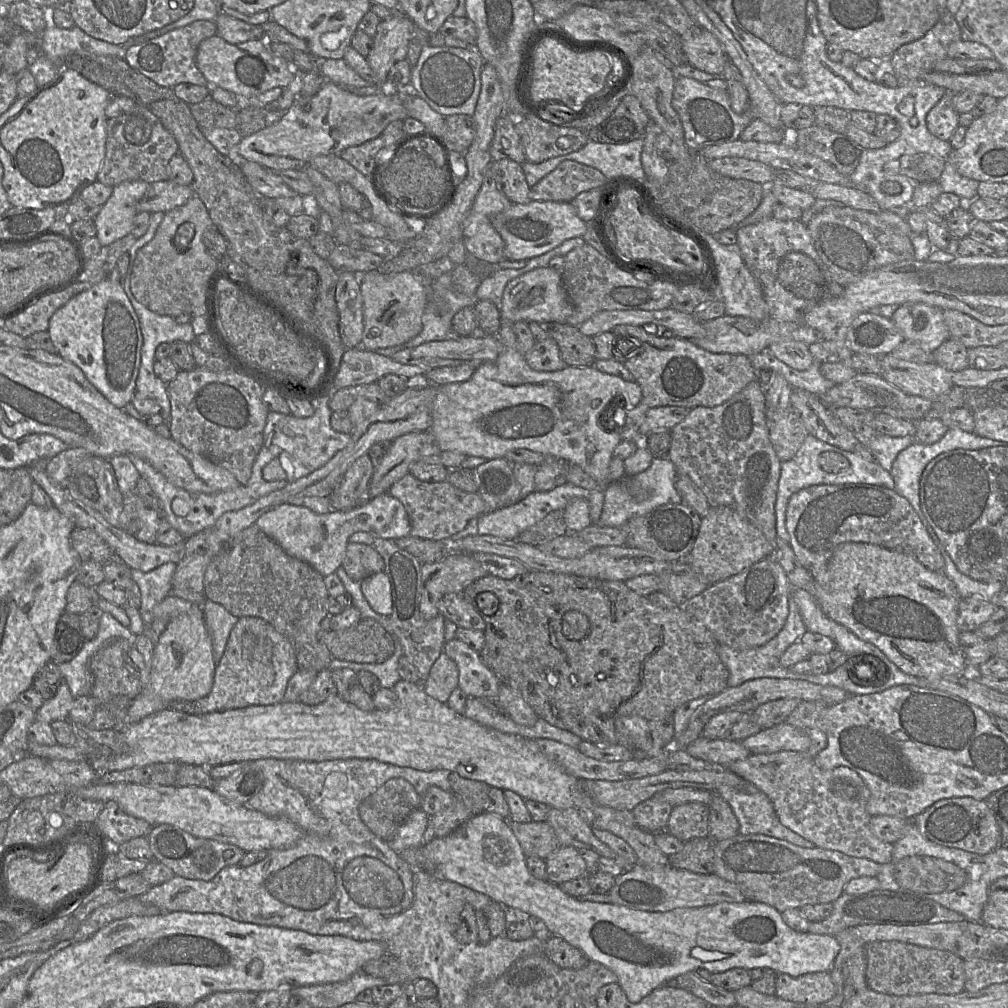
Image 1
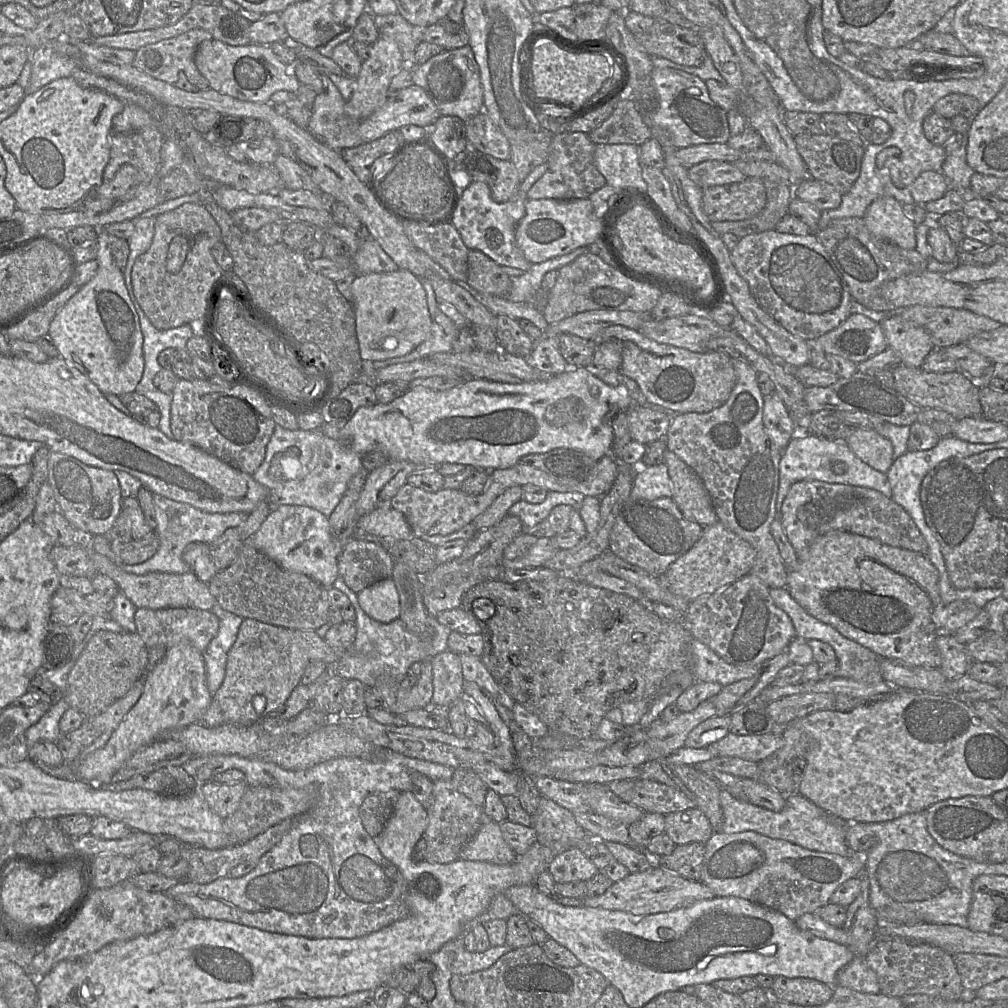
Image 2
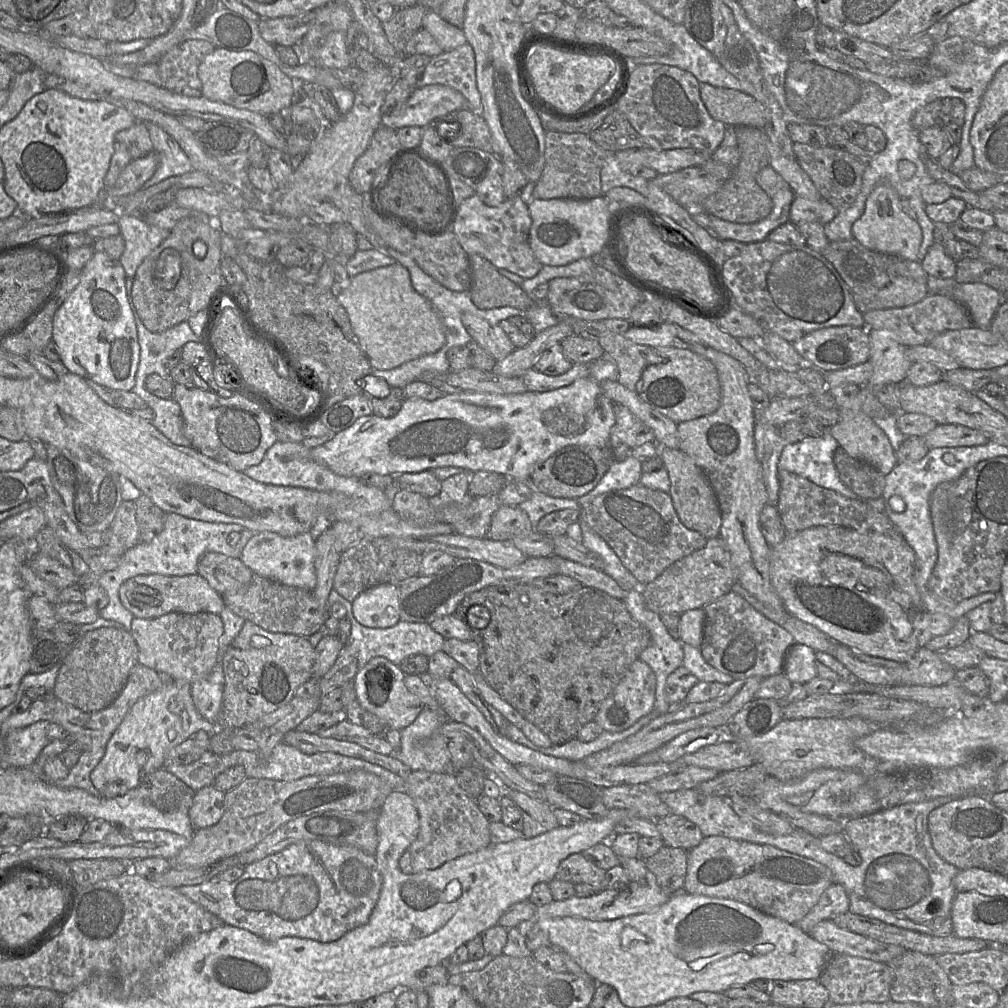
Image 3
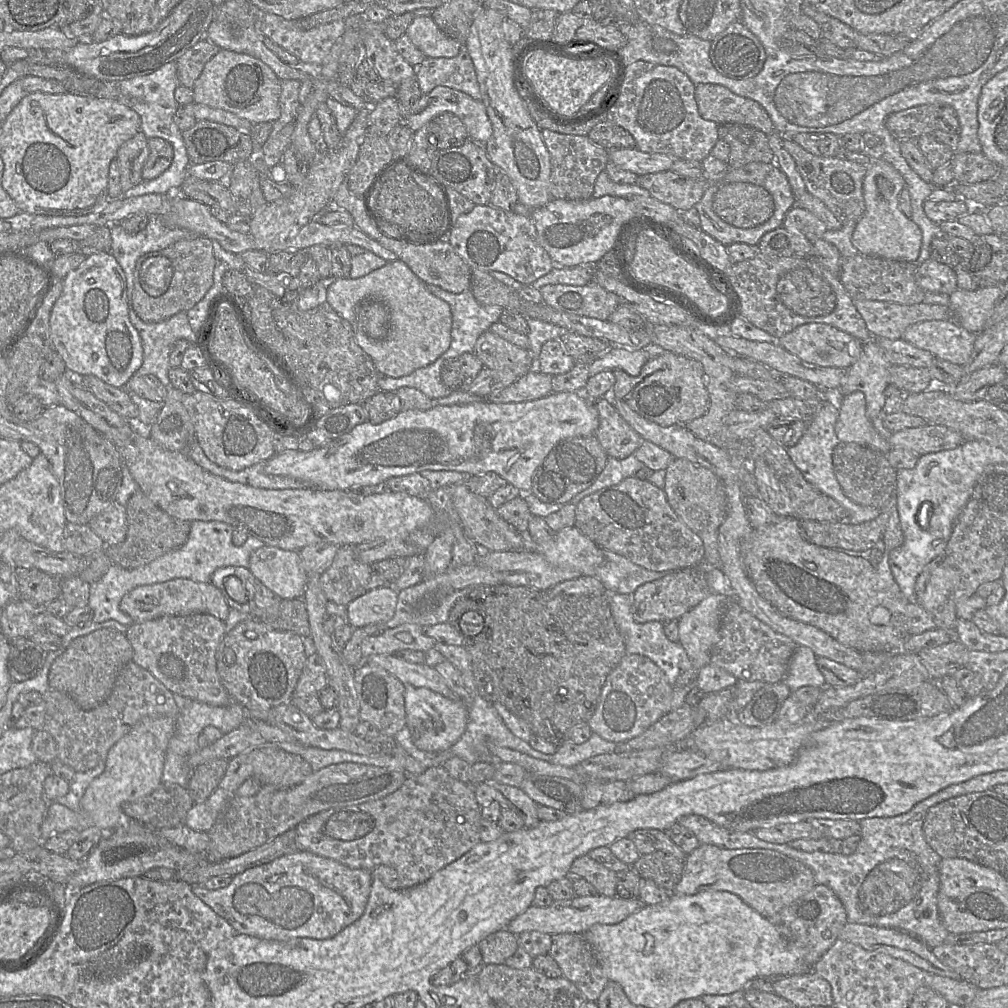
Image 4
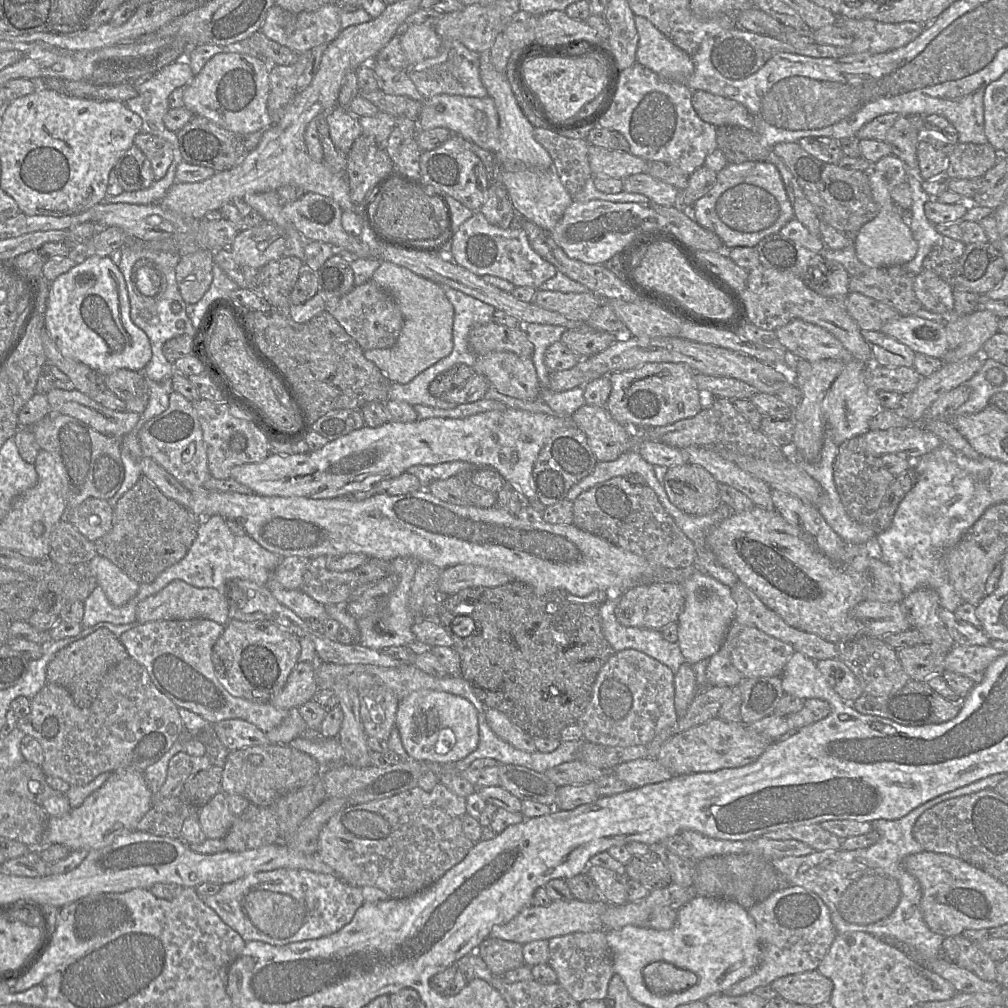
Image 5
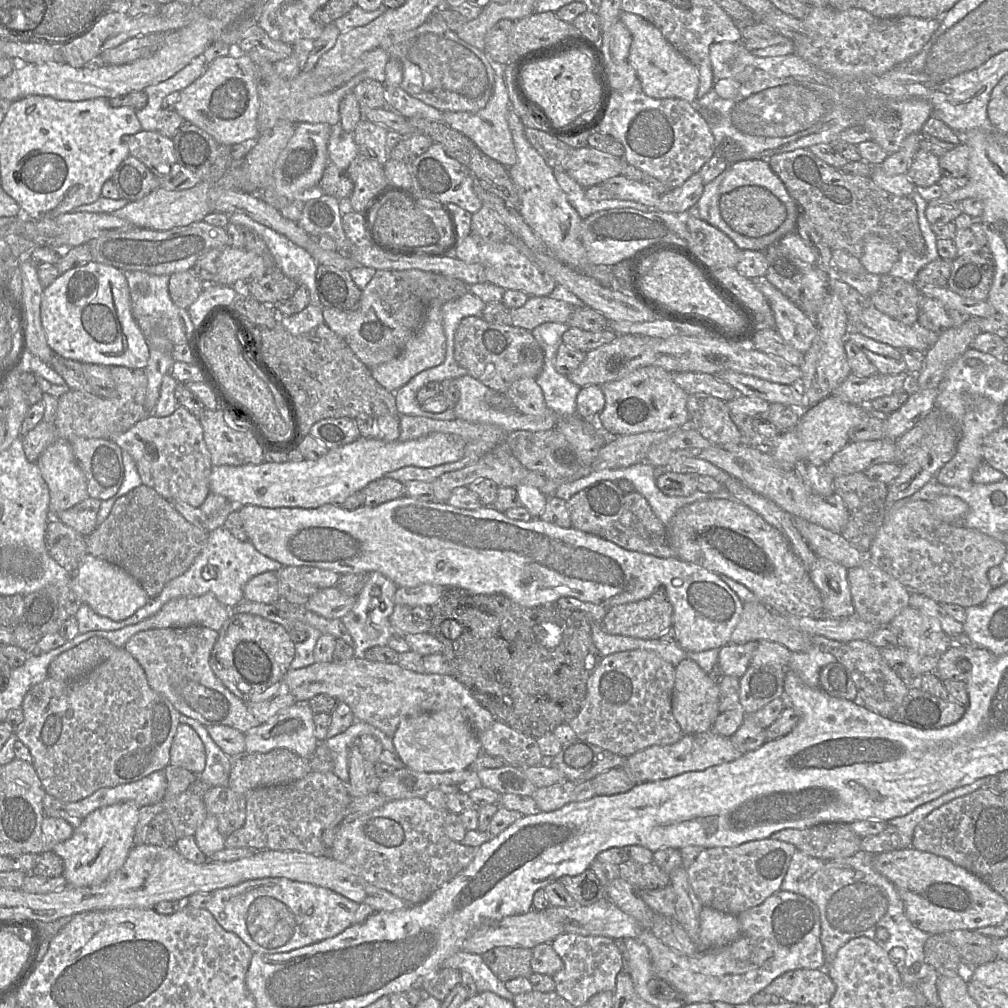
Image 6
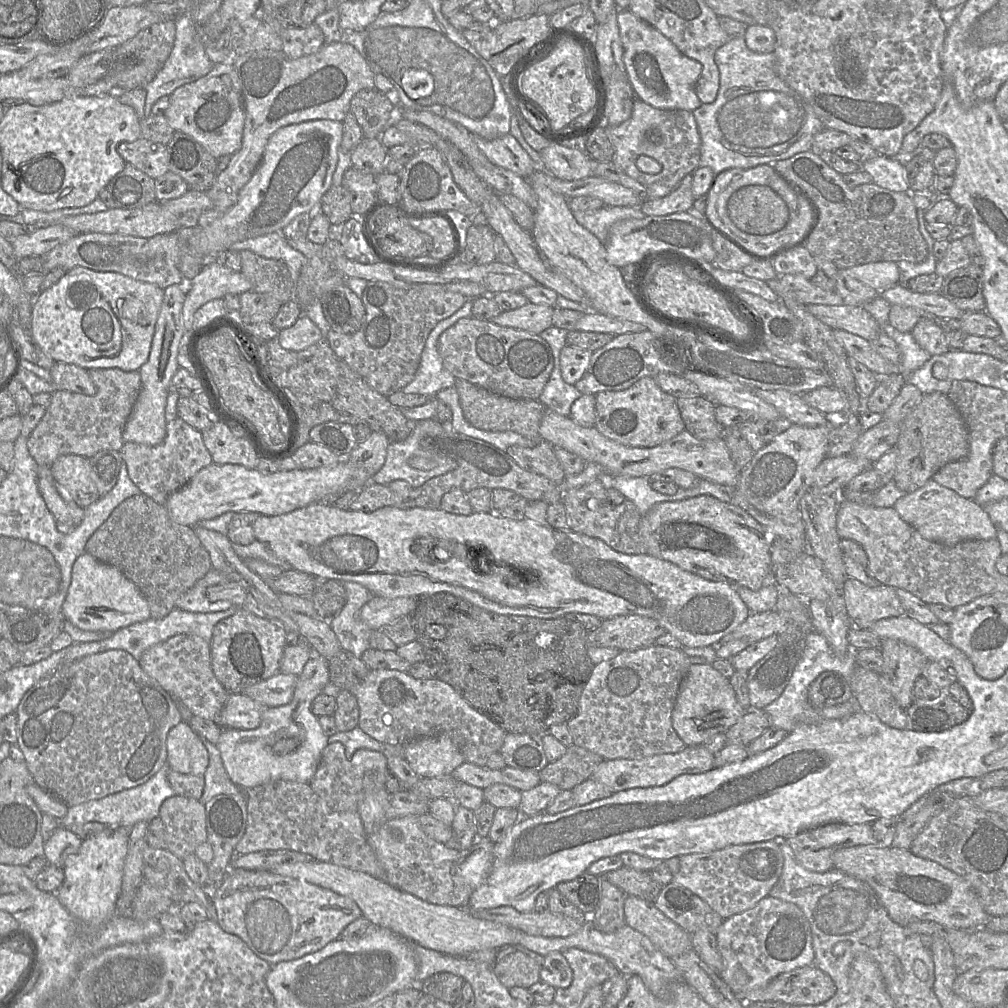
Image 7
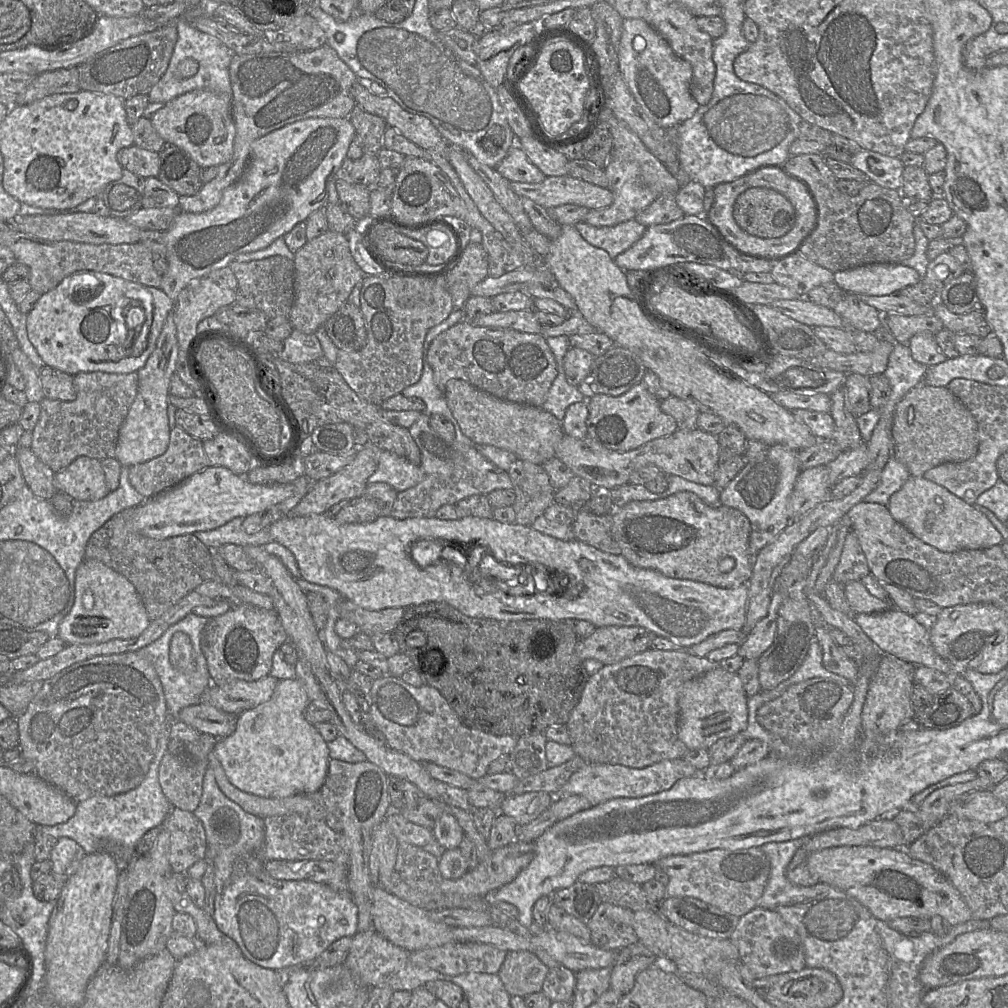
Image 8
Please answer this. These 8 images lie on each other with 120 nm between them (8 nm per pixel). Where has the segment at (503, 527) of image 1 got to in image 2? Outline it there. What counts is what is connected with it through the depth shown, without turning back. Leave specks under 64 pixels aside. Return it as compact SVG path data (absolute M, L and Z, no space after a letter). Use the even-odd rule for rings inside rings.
M548 491L541 503L532 504L521 499L509 508L508 514L517 516L521 520L522 533L532 533L554 507L564 504L579 510L584 498L585 495L580 492Z

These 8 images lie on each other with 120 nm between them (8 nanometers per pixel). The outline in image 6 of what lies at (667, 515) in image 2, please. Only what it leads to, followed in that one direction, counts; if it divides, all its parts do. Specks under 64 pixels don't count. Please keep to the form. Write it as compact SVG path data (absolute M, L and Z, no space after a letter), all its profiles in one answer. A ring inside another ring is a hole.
M605 480L587 487L567 500L572 527L597 535L631 551L659 558L677 557L669 542L668 528L638 492L624 493L616 481Z

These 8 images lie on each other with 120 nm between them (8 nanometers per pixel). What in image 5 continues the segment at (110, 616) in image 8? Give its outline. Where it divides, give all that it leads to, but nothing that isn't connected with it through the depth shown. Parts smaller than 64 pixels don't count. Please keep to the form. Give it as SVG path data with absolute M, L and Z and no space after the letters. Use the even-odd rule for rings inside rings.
M97 554L88 565L113 605L123 606L137 594L140 584L106 557Z

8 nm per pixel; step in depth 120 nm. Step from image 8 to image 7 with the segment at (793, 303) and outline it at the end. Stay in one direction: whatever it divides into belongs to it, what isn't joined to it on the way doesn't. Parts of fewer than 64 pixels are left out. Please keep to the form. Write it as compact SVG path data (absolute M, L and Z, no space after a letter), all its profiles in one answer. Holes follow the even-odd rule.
M809 304L807 310L833 330L845 330L869 341L883 330L863 306Z

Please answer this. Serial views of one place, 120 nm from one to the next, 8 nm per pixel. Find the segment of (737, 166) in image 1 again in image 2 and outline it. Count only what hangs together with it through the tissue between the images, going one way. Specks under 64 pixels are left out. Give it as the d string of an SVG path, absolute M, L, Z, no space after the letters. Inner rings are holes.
M704 161L690 167L688 174L702 189L740 182L746 178L734 163L727 161Z

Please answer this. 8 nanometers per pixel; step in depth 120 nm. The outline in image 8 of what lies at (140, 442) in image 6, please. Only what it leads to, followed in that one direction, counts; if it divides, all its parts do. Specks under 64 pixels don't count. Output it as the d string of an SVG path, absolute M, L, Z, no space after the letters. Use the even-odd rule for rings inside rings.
M176 426L170 430L170 442L164 454L145 463L128 467L129 482L145 499L151 499L176 487L206 467L209 467L209 460L205 454L203 442Z

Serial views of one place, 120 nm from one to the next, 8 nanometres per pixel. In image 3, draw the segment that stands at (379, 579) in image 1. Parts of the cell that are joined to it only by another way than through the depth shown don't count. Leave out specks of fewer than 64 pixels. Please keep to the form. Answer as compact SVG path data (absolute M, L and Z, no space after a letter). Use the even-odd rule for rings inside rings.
M383 583L363 591L352 601L352 612L363 626L388 628L400 621L398 584Z

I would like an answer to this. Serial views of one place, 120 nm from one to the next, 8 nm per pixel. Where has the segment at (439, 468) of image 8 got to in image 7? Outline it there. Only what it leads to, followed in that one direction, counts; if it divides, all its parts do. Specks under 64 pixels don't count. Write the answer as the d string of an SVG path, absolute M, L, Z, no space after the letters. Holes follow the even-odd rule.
M431 419L411 423L411 429L416 436L419 449L450 458L455 461L456 467L445 474L429 479L420 487L413 488L407 498L401 499L399 503L395 504L398 508L437 509L440 507L444 494L454 488L465 493L475 488L488 488L490 490L500 488L517 493L524 501L545 500L545 493L548 490L560 489L562 497L565 491L583 486L605 475L603 468L598 463L589 462L581 473L566 476L562 482L557 484L544 476L522 469L506 451L483 440L453 432L450 423L441 424Z

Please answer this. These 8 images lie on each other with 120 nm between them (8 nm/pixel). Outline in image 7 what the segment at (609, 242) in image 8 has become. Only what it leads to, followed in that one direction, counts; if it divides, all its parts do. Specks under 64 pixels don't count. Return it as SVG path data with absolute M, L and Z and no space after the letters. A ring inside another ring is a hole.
M604 206L598 210L572 211L577 222L593 233L601 242L606 242L609 230L616 222L628 218L644 218L640 207Z

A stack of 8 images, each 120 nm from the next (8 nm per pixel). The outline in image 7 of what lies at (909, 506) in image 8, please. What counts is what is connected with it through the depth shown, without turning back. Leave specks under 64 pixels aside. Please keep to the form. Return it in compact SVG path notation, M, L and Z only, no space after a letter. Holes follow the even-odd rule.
M932 478L924 486L899 498L893 508L923 538L946 546L965 540L989 540L997 537L997 529L982 506L973 499L960 496Z

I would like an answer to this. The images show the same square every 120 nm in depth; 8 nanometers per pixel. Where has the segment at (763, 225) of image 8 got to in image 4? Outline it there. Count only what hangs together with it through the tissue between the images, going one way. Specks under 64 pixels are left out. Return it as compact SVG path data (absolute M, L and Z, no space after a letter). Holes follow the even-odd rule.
M745 182L722 186L714 195L712 206L721 219L738 228L760 226L775 211L775 202L769 191Z

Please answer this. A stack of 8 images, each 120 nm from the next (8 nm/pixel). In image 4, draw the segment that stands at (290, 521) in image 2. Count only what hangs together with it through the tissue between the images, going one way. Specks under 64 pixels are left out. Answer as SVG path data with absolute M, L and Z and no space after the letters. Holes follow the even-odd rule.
M264 545L252 552L249 570L282 599L303 598L308 576L296 550Z

